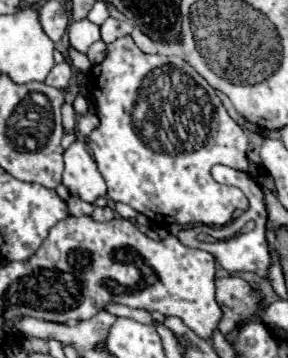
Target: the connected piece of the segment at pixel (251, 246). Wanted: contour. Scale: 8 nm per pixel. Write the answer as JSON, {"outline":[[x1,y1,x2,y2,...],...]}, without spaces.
{"outline":[[252,202,250,208,256,208,256,228,248,234,238,234,230,240,216,240,216,242,198,242,196,234,200,232,198,228,188,228,188,230,180,230,178,232,178,240,186,246,192,246,192,248,200,248,200,250,206,250,210,252,216,262,228,270,228,272,266,272,268,266,270,266,270,250,268,250,268,242,266,242,266,208,264,204,258,202,258,206]]}

